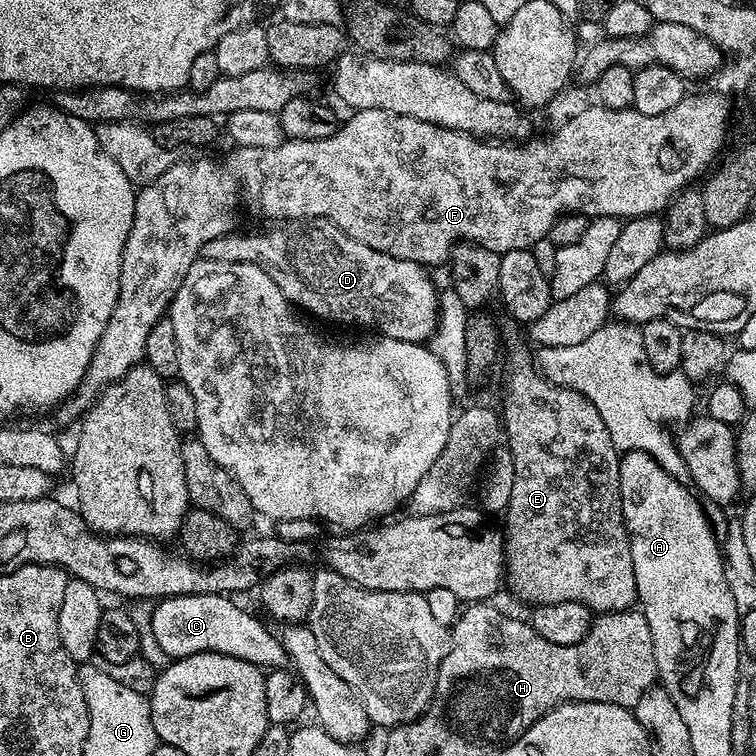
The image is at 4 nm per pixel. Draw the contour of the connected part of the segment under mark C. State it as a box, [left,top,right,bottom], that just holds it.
[150,594,288,670]

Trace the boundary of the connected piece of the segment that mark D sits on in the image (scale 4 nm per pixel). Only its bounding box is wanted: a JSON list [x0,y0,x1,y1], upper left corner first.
[203,219,438,344]

